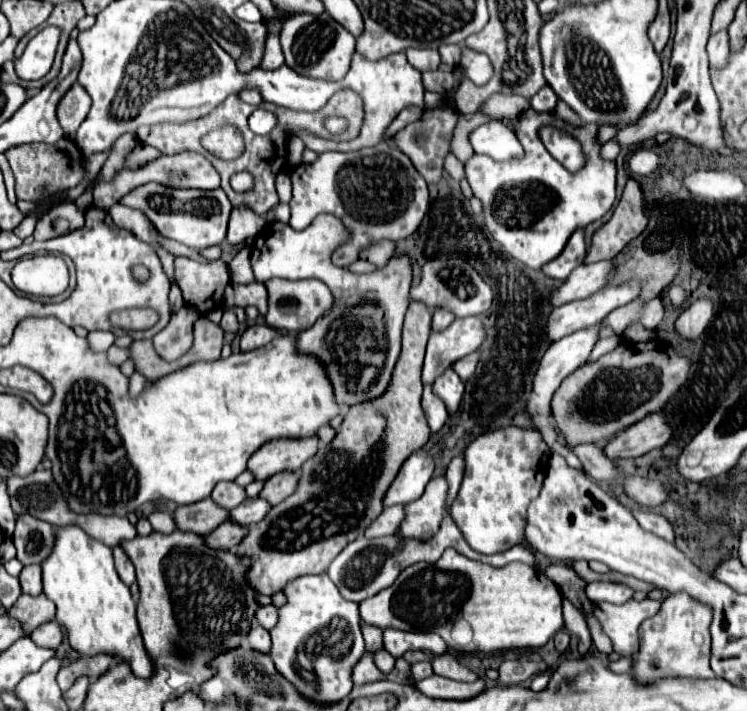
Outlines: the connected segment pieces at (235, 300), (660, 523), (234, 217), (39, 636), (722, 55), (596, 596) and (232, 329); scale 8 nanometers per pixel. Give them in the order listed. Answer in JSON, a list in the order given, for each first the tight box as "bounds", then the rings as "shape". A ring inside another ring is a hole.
[{"bounds":[224,283,266,321],"shape":[[[228,283],[226,291],[224,291],[224,303],[228,305],[238,305],[238,307],[246,307],[246,305],[254,305],[260,311],[260,321],[266,315],[266,287],[264,283],[250,283],[250,285],[240,285],[240,283]]]},{"bounds":[634,511,674,543],"shape":[[[634,511],[634,517],[636,521],[640,523],[640,527],[644,527],[646,531],[650,533],[656,533],[658,537],[674,543],[674,531],[672,531],[672,525],[658,513],[652,513],[652,511]]]},{"bounds":[228,207,266,243],"shape":[[[234,207],[230,213],[228,223],[228,241],[230,243],[242,243],[250,237],[256,237],[266,227],[266,219],[256,215],[254,211],[248,211],[248,207]]]},{"bounds":[30,621,62,649],"shape":[[[56,621],[44,623],[44,625],[40,625],[38,629],[32,631],[30,639],[38,647],[52,647],[52,649],[56,649],[60,645],[60,641],[62,641],[62,627]]]},{"bounds":[706,31,728,69],"shape":[[[720,31],[720,33],[712,35],[706,51],[708,51],[708,59],[710,59],[710,69],[726,67],[726,63],[728,63],[728,33]]]},{"bounds":[586,581,632,603],"shape":[[[596,581],[596,583],[588,583],[586,585],[586,597],[592,603],[626,603],[628,599],[632,599],[632,589],[624,583],[612,583],[612,581]]]},{"bounds":[220,311,238,333],"shape":[[[226,311],[222,315],[222,321],[220,321],[220,327],[224,329],[224,333],[238,333],[238,319],[234,313]]]}]

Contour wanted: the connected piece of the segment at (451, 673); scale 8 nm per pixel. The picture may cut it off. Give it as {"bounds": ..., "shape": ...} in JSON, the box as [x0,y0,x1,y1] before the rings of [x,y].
{"bounds":[432,655,478,681],"shape":[[[452,655],[434,657],[432,667],[434,667],[436,675],[448,677],[448,679],[456,679],[456,681],[476,681],[478,679],[476,673],[472,673],[470,669],[466,669],[466,666],[458,663]]]}

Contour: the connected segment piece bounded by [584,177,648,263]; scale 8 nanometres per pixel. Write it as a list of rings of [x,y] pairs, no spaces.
[[[630,177],[612,219],[594,233],[594,241],[590,241],[592,245],[586,253],[584,263],[614,259],[632,239],[636,239],[644,231],[646,223],[648,217],[642,209],[640,185]]]

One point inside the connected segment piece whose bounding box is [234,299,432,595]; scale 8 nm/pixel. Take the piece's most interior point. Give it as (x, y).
(340, 491)

